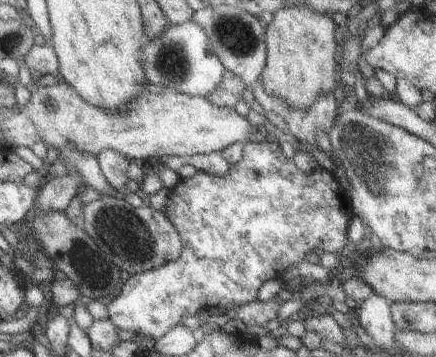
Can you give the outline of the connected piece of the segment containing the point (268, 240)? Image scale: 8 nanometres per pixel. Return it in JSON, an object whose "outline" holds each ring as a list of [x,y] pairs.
{"outline":[[[247,141],[243,143],[242,157],[229,165],[228,173],[224,177],[203,172],[196,172],[192,177],[187,179],[179,179],[176,184],[169,190],[168,201],[164,205],[162,213],[167,215],[170,225],[174,227],[174,233],[180,237],[181,247],[180,253],[176,259],[170,259],[162,265],[152,267],[139,273],[130,274],[130,277],[124,281],[124,285],[120,287],[120,293],[108,303],[107,319],[114,323],[116,328],[130,331],[130,333],[142,333],[154,339],[160,338],[170,327],[180,325],[181,315],[195,315],[196,311],[204,310],[208,306],[220,305],[228,310],[228,312],[238,309],[246,303],[254,302],[257,299],[257,291],[261,285],[274,279],[280,279],[282,273],[291,266],[295,266],[306,259],[308,253],[315,248],[324,252],[336,253],[340,250],[347,241],[346,229],[350,219],[353,216],[352,207],[350,206],[350,197],[346,191],[340,186],[332,171],[319,168],[304,173],[300,169],[296,169],[293,161],[286,158],[279,147],[278,142],[268,143],[268,141]]]}

